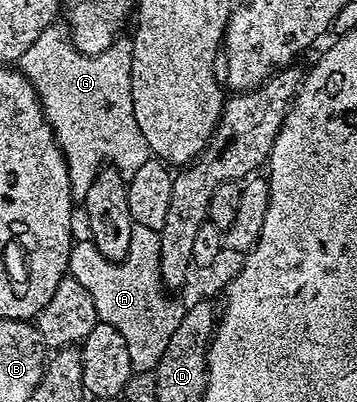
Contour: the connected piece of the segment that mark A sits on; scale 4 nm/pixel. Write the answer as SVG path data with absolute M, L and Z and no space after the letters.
M140 225L134 226L132 245L123 261L105 259L90 239L84 239L72 244L67 264L69 275L77 279L77 283L89 291L89 295L93 295L100 321L121 331L121 339L125 339L125 347L129 347L131 368L137 373L155 370L185 312L185 305L167 298L169 293L159 273L160 267L159 230Z

